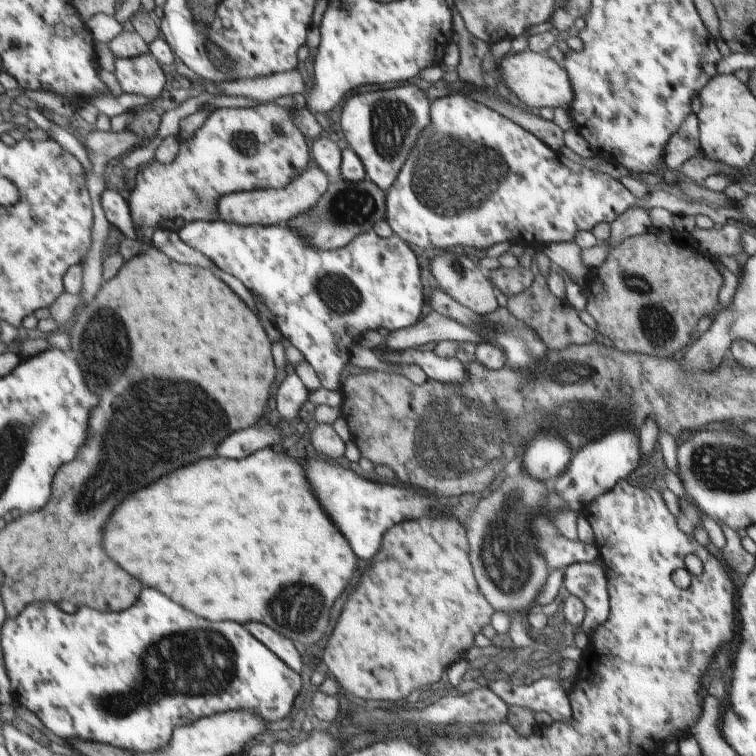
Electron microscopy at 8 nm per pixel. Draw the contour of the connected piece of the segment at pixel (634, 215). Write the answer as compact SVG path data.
M632 206L626 213L623 213L618 220L610 223L611 234L606 240L606 244L618 247L624 239L634 237L635 235L643 235L652 228L650 220L650 209L634 208Z

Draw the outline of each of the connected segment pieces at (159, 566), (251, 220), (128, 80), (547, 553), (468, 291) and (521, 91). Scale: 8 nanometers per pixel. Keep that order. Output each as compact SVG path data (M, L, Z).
M272 448L258 450L244 460L208 458L208 460L194 464L194 466L182 468L176 474L162 478L162 482L154 482L150 488L144 488L138 494L132 494L124 502L124 506L120 506L120 510L116 510L116 518L112 518L112 522L108 524L106 536L108 536L106 538L108 552L112 552L112 556L116 556L116 560L126 570L136 574L144 584L160 588L168 596L176 598L176 602L184 604L186 608L192 608L196 614L210 618L210 620L236 621L242 626L248 622L259 622L289 638L292 642L304 644L308 649L310 644L316 644L326 634L330 610L332 610L336 598L352 582L352 578L356 576L356 568L358 568L358 558L352 552L348 540L342 536L342 532L332 524L330 516L318 504L318 500L316 500L316 496L306 480L304 466L286 454L274 452Z
M320 167L308 168L306 173L300 174L290 186L278 190L253 190L227 194L219 202L220 218L218 221L240 224L240 226L268 226L268 224L284 224L302 214L308 212L318 204L320 197L326 192L330 178Z
M152 53L136 58L116 58L116 76L126 93L162 97L173 85L170 71Z
M538 516L532 518L532 538L538 554L547 562L548 570L564 570L579 562L594 563L601 558L595 547L581 548L575 542L560 534L554 518Z
M456 247L454 250L442 250L441 254L439 253L430 260L430 268L434 278L438 281L438 286L446 294L456 299L456 302L467 306L470 310L475 311L476 314L492 314L498 308L498 300L496 300L492 284L478 270L478 266L470 258L466 258L466 253L460 247Z
M530 50L514 52L504 56L499 62L499 80L508 90L530 108L565 108L569 109L575 100L574 84L567 70L564 70L558 62L548 58L546 53L535 53Z

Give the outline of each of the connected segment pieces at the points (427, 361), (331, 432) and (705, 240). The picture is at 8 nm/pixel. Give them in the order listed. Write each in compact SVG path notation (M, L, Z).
M406 348L402 352L382 352L382 360L391 364L418 365L427 374L430 381L462 384L468 380L467 368L454 358L438 358L434 351Z
M317 423L315 428L305 433L311 450L330 461L344 456L345 442L340 438L334 427L329 424Z
M730 222L724 223L722 229L716 232L708 227L700 229L698 226L690 233L691 237L700 242L702 250L713 258L721 256L733 256L738 264L742 266L749 258L742 248L744 232Z

